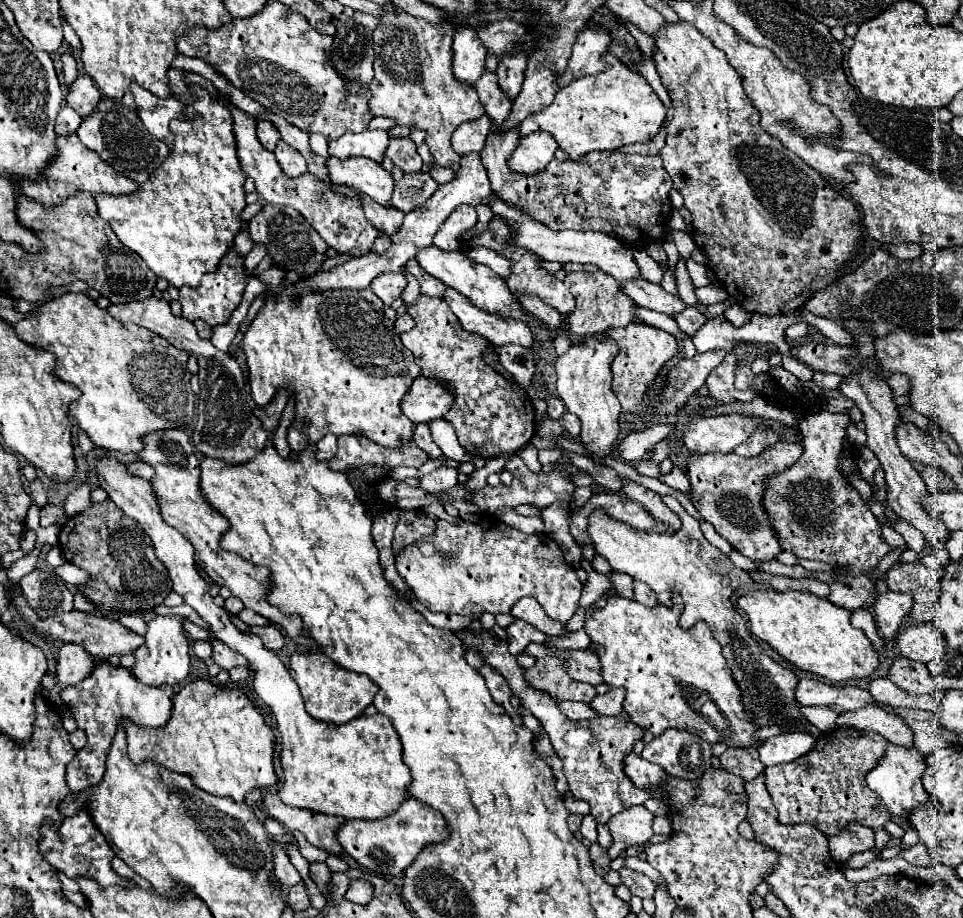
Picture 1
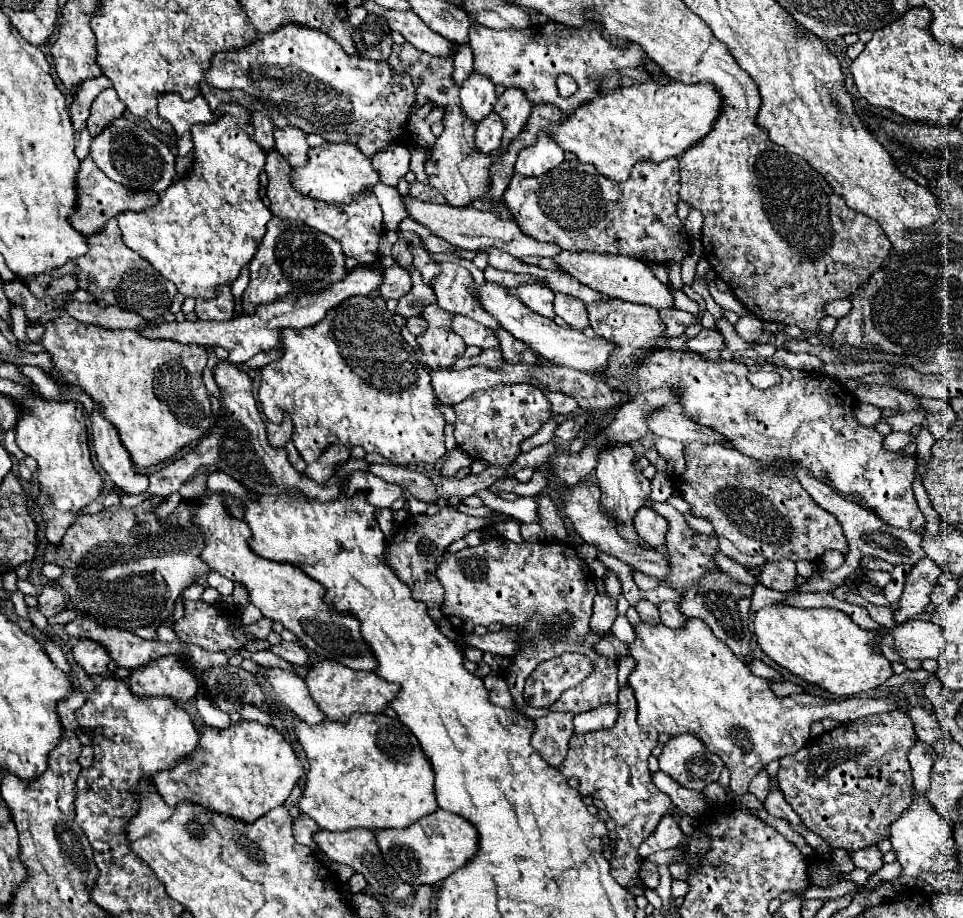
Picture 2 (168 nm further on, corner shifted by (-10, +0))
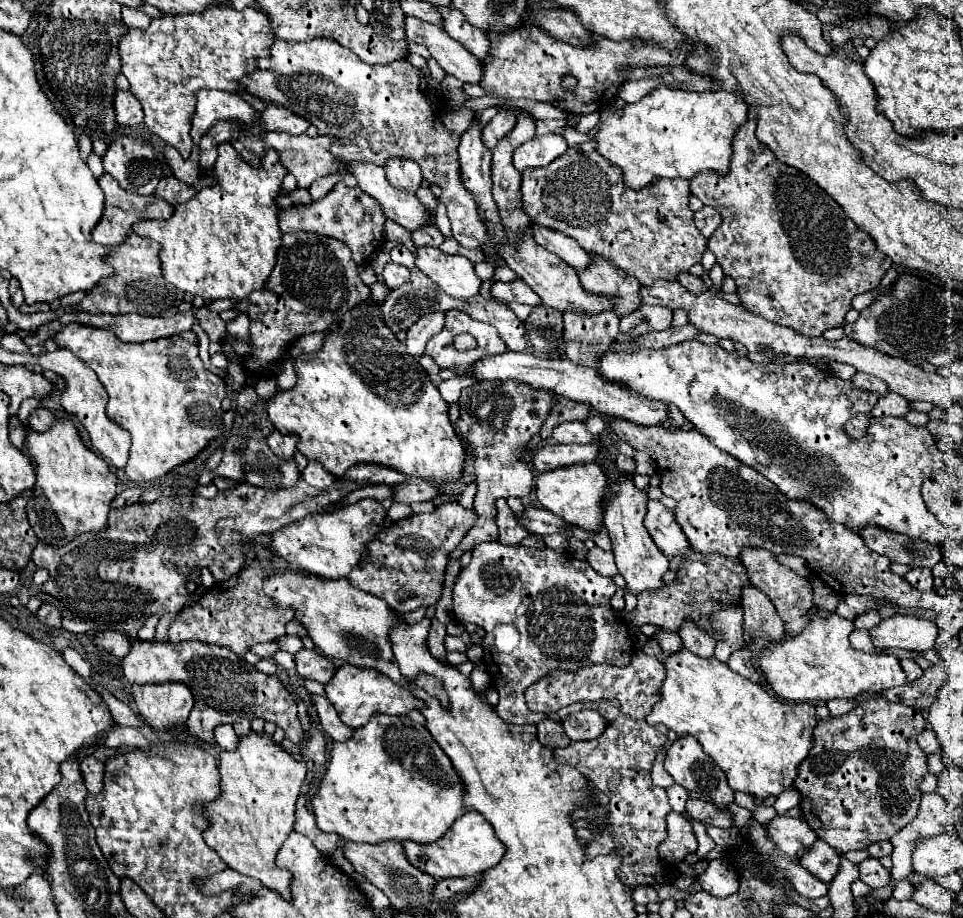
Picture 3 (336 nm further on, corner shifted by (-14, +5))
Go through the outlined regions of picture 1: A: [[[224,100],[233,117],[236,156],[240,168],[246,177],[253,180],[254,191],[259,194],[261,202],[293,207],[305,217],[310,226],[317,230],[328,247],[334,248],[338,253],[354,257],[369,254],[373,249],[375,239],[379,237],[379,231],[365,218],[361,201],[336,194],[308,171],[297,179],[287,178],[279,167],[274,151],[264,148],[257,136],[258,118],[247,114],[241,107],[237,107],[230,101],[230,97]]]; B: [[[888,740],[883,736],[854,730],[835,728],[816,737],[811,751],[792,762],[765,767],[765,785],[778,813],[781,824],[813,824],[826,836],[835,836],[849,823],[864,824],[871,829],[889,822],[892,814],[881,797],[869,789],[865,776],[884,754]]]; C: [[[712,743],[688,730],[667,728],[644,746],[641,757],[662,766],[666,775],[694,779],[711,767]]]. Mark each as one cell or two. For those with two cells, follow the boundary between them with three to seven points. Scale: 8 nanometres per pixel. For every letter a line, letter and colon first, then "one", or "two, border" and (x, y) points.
A: one
B: one
C: one

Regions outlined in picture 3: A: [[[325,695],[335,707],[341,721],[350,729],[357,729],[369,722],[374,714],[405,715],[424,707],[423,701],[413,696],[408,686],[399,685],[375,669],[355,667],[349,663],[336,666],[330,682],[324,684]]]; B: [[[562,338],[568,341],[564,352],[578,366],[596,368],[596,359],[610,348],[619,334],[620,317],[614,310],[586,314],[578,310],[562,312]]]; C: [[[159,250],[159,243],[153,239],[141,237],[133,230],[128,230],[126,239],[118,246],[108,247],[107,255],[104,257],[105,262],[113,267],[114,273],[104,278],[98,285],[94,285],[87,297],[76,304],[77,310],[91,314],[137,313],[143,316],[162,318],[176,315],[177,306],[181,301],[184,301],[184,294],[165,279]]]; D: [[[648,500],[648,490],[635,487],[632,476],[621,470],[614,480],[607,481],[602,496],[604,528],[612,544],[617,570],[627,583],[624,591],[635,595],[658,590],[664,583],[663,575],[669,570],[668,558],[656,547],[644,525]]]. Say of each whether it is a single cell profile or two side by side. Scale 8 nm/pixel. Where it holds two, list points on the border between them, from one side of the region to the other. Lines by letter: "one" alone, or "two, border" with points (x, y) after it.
A: one
B: one
C: one
D: one

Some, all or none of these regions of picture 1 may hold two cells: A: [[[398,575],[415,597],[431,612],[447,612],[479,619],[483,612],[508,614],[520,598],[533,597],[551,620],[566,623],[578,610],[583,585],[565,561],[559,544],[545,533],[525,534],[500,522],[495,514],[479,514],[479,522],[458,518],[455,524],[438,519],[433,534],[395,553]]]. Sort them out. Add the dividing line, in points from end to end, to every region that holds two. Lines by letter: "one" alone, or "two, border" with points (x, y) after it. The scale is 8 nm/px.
A: one

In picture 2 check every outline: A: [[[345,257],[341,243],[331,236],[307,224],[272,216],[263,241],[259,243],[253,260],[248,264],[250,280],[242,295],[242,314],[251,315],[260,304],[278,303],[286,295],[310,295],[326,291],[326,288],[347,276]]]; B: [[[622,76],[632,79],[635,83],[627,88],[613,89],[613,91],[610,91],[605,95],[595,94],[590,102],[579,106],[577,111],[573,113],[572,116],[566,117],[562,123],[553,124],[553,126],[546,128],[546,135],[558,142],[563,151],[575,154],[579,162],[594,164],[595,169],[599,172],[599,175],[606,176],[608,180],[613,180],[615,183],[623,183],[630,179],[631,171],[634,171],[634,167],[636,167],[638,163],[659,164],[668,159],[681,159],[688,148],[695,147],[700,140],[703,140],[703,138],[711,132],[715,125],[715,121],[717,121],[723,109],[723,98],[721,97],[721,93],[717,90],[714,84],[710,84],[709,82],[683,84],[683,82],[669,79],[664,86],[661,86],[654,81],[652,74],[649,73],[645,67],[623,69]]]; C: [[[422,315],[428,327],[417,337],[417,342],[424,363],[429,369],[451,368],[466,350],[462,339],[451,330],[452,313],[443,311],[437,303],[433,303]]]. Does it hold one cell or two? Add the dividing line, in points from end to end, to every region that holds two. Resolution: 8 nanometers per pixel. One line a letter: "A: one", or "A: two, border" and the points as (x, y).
A: one
B: one
C: one

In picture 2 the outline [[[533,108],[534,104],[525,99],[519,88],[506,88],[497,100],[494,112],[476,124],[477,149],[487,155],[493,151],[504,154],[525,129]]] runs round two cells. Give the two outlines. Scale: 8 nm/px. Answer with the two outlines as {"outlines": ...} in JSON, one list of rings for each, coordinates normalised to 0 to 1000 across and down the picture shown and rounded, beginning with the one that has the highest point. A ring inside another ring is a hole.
{"outlines":[[[[525,96],[517,107],[513,122],[520,126],[524,137],[519,159],[515,164],[517,169],[523,168],[531,155],[534,155],[545,141],[553,118],[555,113],[545,108],[539,96]]],[[[510,122],[501,133],[494,135],[493,157],[503,168],[510,169],[519,159],[524,142],[522,130],[515,122]]]]}

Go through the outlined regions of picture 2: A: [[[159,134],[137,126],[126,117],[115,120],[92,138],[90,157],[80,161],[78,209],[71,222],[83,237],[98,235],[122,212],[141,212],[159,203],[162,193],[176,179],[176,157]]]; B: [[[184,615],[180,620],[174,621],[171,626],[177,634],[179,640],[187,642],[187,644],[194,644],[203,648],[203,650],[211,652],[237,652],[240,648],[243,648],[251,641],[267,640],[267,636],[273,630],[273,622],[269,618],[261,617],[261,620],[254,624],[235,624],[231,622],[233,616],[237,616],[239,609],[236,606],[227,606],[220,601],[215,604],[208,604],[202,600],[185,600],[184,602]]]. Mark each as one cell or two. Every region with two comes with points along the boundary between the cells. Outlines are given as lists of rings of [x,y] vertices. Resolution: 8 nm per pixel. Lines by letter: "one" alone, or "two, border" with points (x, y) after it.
A: two, border (90, 157), (116, 183), (120, 183), (131, 190), (150, 190), (160, 194)
B: one

